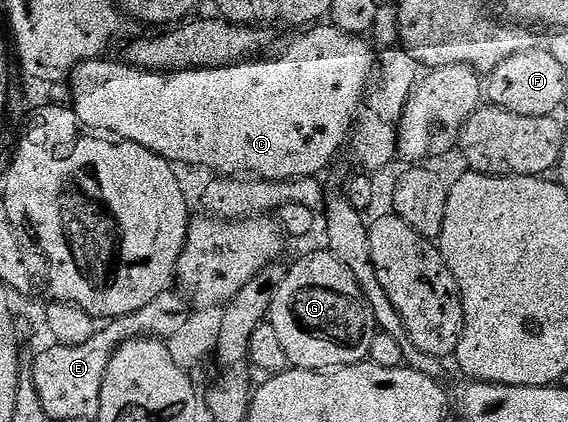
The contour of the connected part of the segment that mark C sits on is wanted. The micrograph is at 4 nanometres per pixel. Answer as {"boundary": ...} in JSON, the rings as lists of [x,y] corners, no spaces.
{"boundary":[[[315,26],[304,36],[299,36],[280,56],[268,55],[266,58],[252,58],[241,64],[230,64],[224,68],[191,68],[187,72],[143,72],[132,64],[120,62],[118,59],[86,60],[71,71],[69,83],[72,90],[70,107],[84,129],[95,134],[110,134],[128,144],[140,144],[145,150],[157,154],[163,160],[170,160],[172,165],[192,164],[195,168],[208,168],[211,174],[222,174],[227,178],[258,178],[261,180],[302,180],[315,178],[335,160],[335,155],[347,144],[347,136],[351,139],[351,148],[355,156],[367,168],[387,168],[399,156],[399,123],[405,114],[406,104],[410,100],[417,81],[421,76],[420,65],[415,63],[408,52],[387,50],[382,53],[379,68],[375,65],[376,49],[366,39],[350,36],[330,26]]]}

